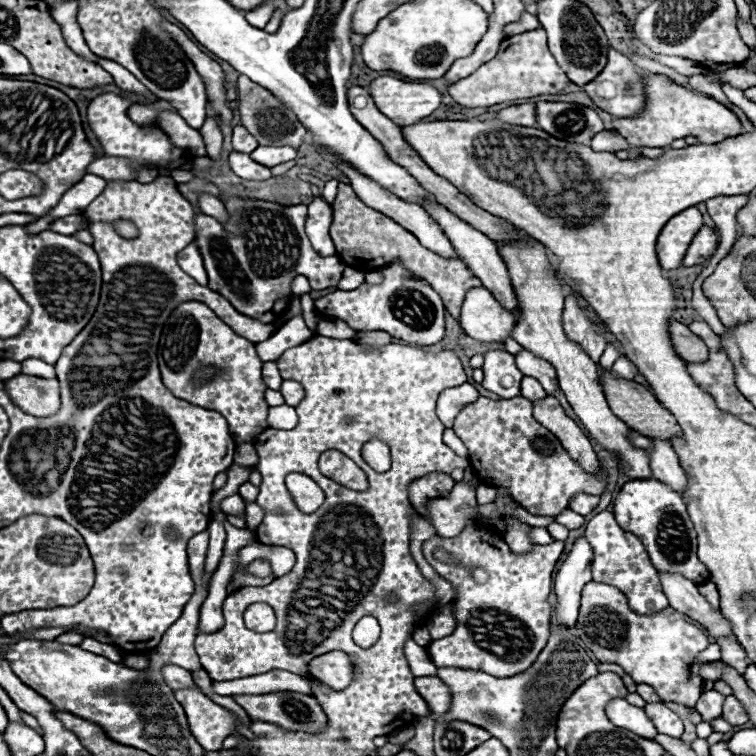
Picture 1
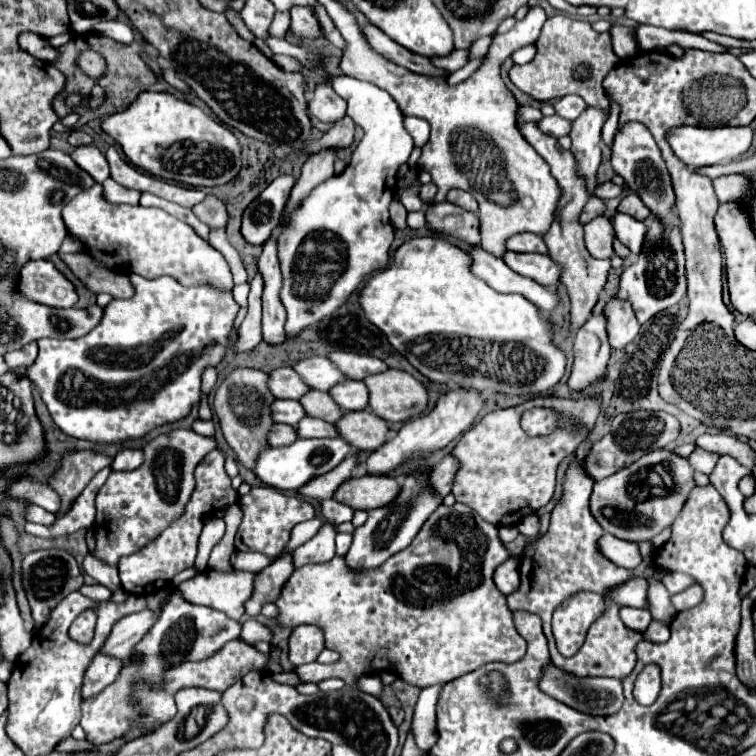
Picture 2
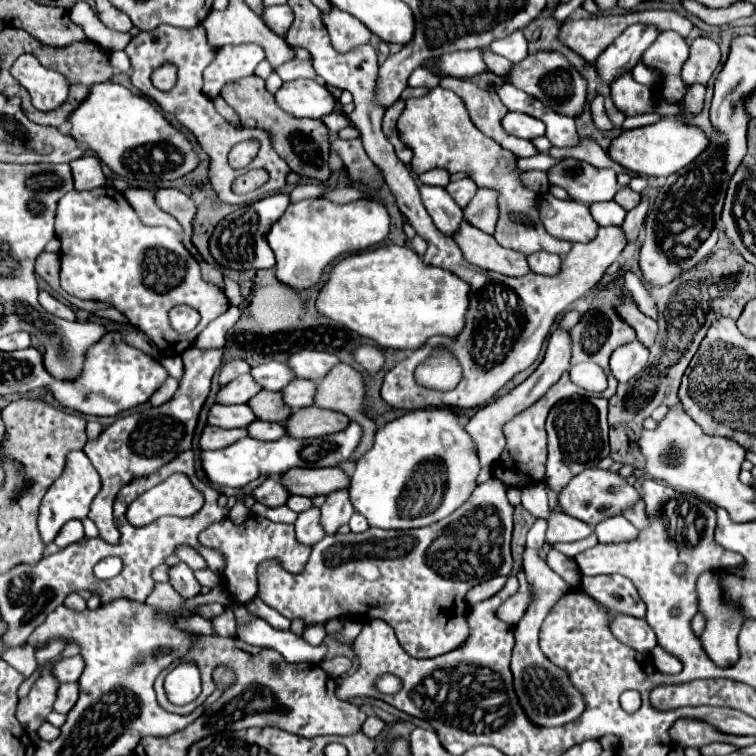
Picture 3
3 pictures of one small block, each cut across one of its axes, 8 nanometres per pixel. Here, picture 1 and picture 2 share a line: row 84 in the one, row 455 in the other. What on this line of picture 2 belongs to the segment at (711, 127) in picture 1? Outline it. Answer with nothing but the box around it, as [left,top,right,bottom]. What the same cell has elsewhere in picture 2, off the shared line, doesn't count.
[590,448,696,542]

